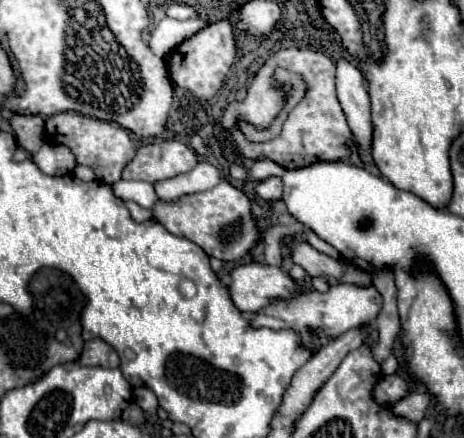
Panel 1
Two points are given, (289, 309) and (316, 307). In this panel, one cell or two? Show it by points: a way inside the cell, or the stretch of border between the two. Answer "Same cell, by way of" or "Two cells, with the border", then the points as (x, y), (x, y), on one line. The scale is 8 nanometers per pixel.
Same cell, by way of (302, 305)

